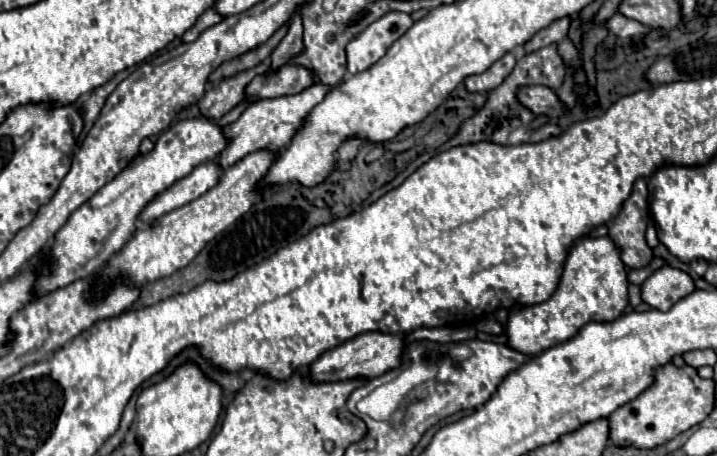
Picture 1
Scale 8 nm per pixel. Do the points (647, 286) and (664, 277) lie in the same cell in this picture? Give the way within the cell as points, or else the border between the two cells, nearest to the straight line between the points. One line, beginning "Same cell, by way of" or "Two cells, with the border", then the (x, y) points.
Same cell, by way of (656, 284)

